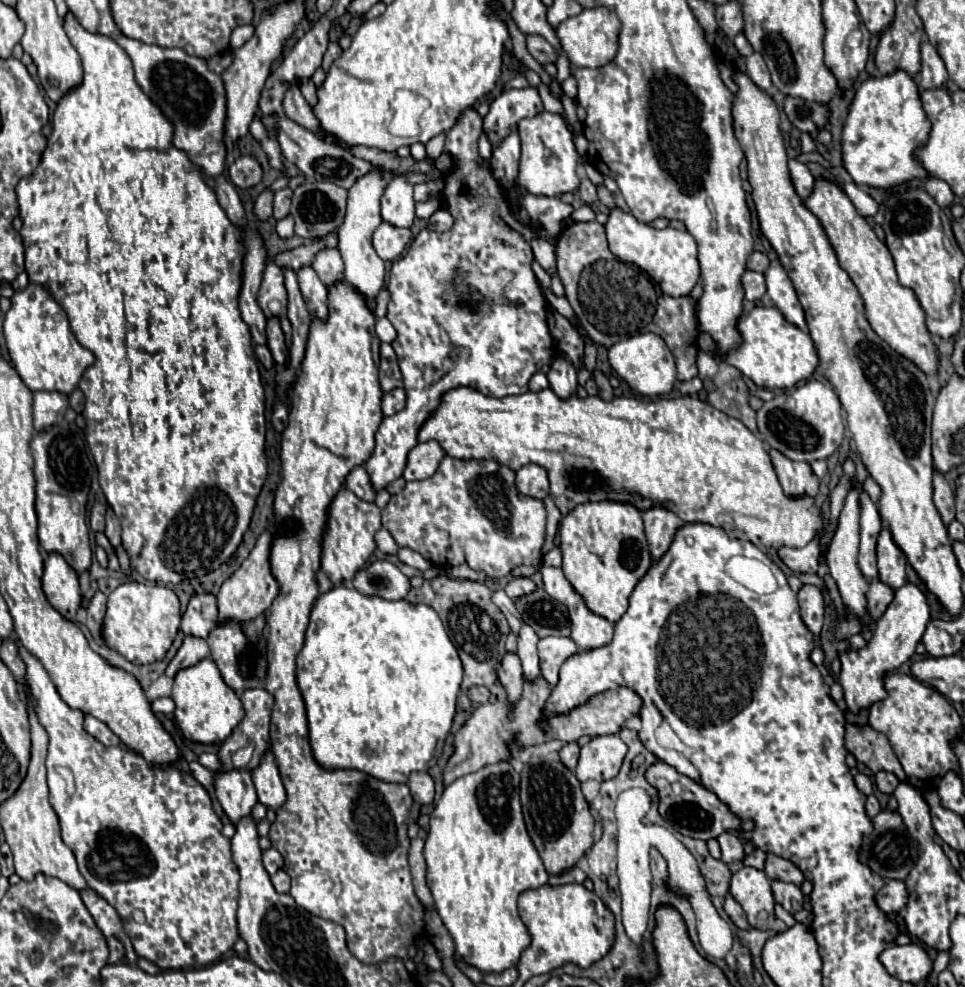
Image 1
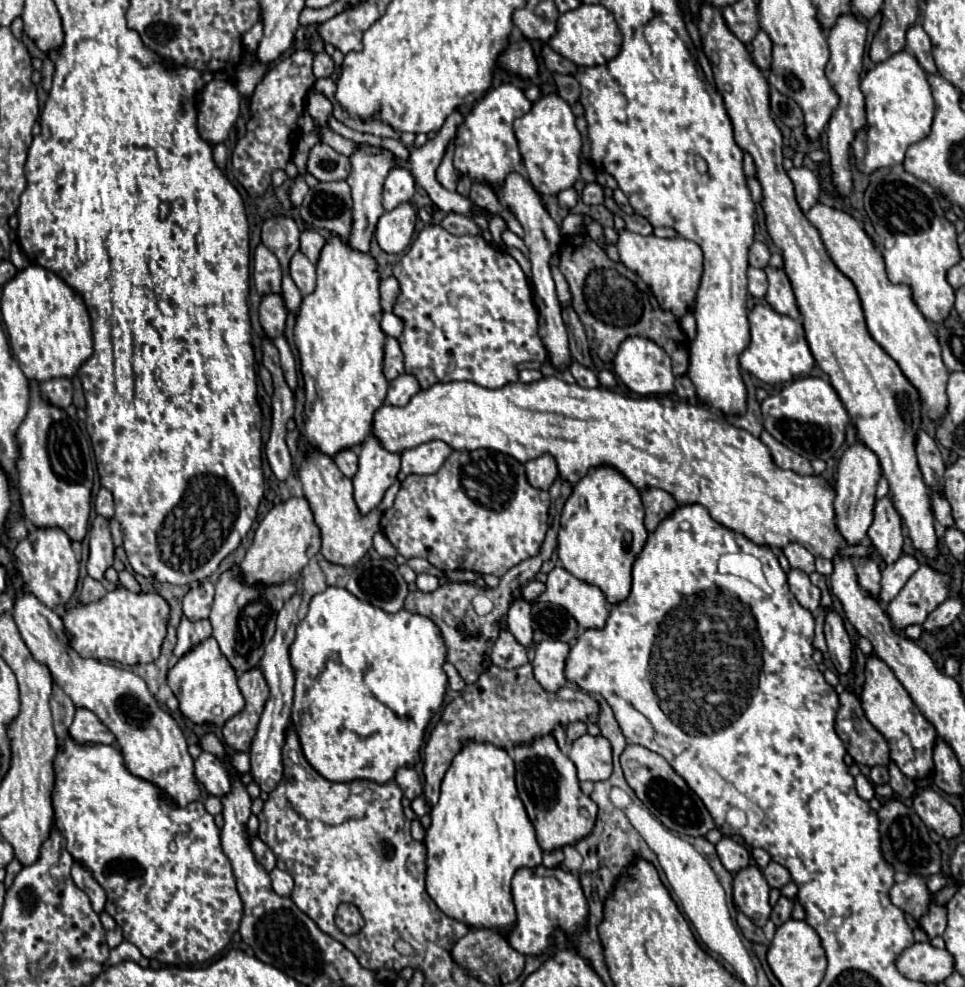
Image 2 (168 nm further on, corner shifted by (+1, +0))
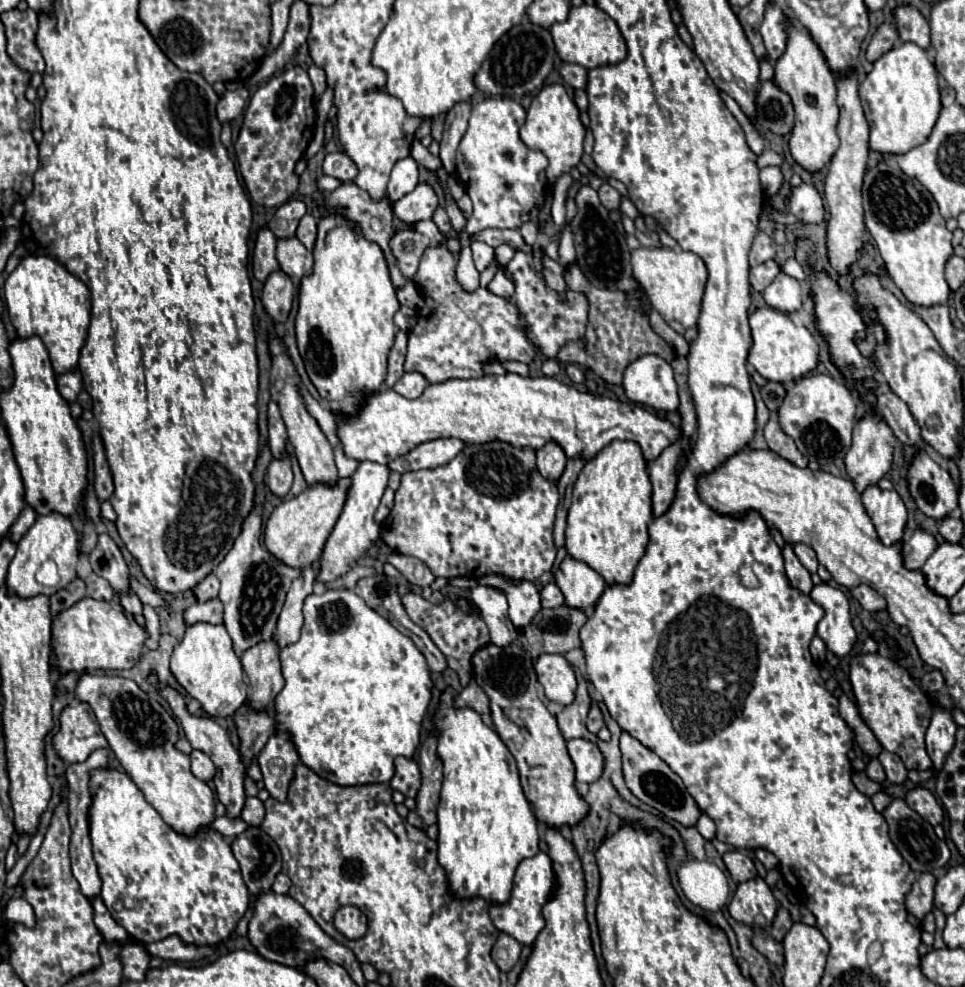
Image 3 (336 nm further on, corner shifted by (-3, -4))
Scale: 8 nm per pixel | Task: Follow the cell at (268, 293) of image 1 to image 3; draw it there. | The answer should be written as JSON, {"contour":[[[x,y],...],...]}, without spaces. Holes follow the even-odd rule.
{"contour":[[[261,229],[253,251],[253,275],[257,281],[265,283],[265,279],[279,269],[281,267],[277,263],[277,239],[269,229]]]}

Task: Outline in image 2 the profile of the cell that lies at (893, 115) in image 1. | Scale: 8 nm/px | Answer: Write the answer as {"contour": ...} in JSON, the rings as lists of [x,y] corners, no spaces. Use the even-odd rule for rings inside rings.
{"contour":[[[899,51],[887,61],[879,63],[875,69],[867,71],[861,81],[861,91],[865,95],[867,127],[863,131],[863,137],[855,137],[851,149],[859,171],[873,173],[881,167],[901,163],[907,147],[921,141],[929,133],[935,103],[931,87],[927,83],[927,73],[907,51]]]}

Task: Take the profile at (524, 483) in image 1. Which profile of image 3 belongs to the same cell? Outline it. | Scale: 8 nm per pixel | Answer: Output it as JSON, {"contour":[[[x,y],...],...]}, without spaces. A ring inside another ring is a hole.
{"contour":[[[547,443],[537,451],[537,471],[545,479],[557,481],[565,471],[565,465],[567,465],[567,457],[557,443]]]}

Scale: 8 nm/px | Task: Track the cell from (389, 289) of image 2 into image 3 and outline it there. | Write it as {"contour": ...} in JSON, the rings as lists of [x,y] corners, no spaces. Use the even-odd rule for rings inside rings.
{"contour":[[[405,283],[403,287],[397,287],[397,297],[403,307],[417,309],[419,305],[423,305],[423,297],[419,295],[417,285],[413,285],[413,283]]]}

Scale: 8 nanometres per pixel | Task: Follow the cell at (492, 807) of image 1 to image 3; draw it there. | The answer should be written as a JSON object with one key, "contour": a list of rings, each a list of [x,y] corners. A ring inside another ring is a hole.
{"contour":[[[453,691],[441,695],[441,707],[433,717],[435,727],[441,731],[437,753],[443,761],[443,789],[441,803],[437,807],[437,861],[447,873],[447,887],[453,899],[469,901],[475,897],[487,903],[507,903],[513,885],[513,873],[523,859],[539,853],[539,831],[537,819],[531,813],[531,805],[525,799],[519,783],[519,771],[513,755],[499,739],[495,729],[483,723],[481,715],[471,709],[453,707]]]}

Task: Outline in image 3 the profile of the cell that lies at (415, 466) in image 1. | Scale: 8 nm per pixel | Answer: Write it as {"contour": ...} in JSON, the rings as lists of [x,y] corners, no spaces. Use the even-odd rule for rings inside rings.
{"contour":[[[455,437],[433,439],[433,441],[417,445],[407,455],[391,461],[389,469],[399,471],[399,473],[409,473],[409,471],[419,471],[419,469],[443,467],[445,463],[449,463],[463,449],[463,445],[465,443],[455,439]]]}

